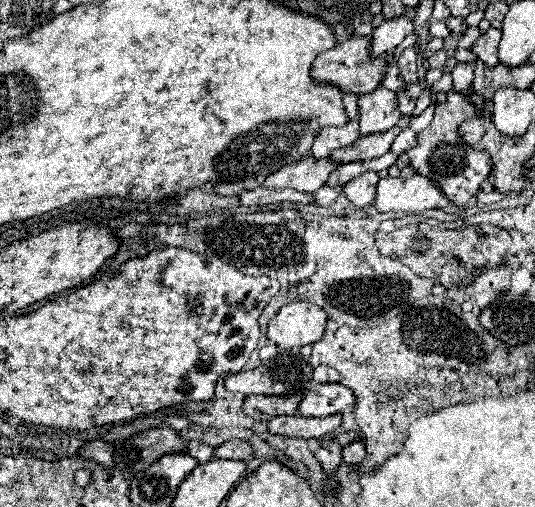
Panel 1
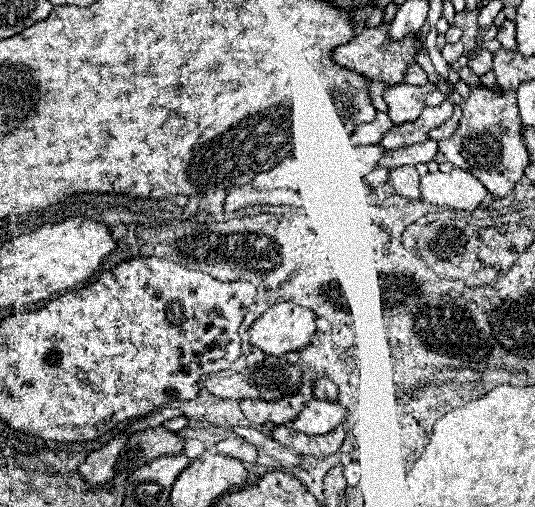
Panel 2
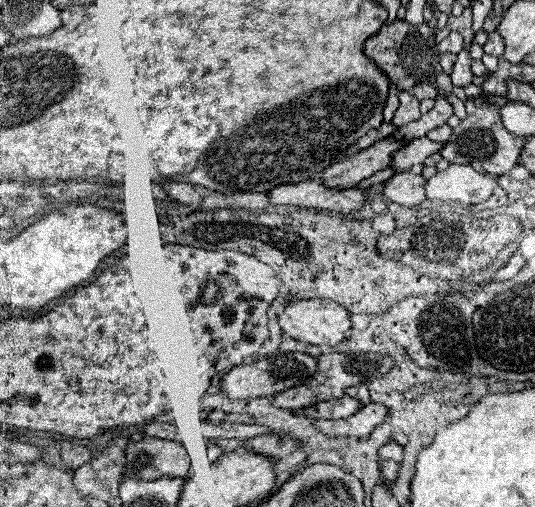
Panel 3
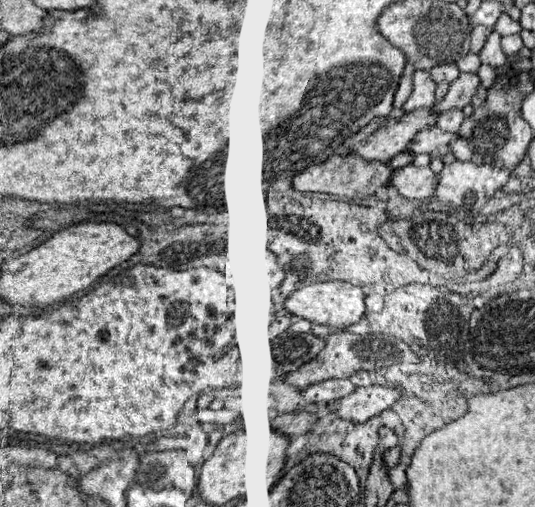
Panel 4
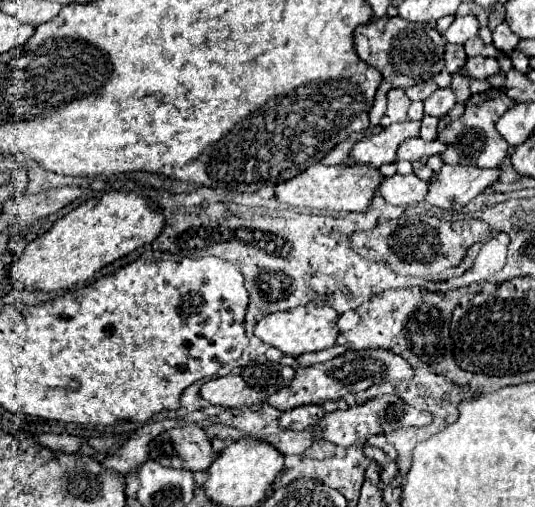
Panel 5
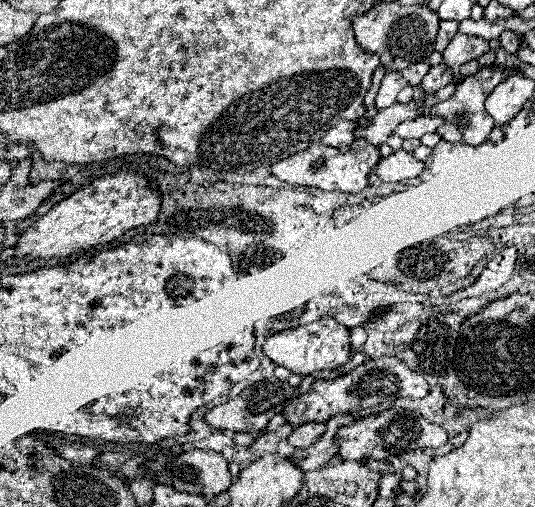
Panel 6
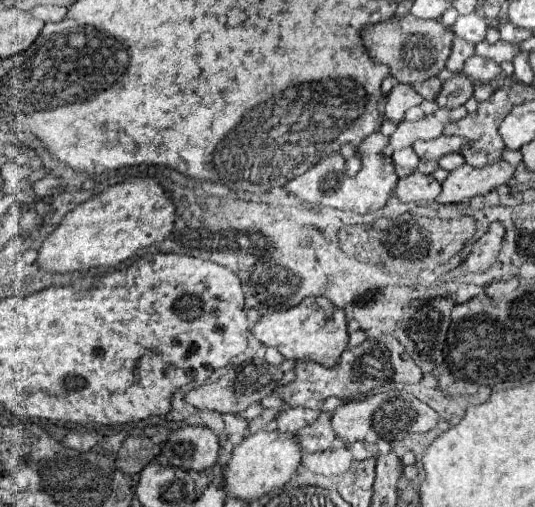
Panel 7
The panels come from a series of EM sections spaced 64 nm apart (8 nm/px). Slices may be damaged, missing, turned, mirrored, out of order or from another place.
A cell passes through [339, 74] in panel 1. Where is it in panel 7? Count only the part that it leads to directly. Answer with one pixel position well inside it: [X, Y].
[415, 49]

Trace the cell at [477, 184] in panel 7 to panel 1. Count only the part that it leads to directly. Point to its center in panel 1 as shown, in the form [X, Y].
[418, 194]

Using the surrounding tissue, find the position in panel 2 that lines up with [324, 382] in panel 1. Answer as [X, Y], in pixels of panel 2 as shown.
[320, 392]

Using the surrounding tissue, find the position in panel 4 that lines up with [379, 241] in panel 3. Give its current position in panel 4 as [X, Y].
[387, 230]

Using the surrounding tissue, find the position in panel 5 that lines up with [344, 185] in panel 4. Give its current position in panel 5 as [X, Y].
[323, 198]

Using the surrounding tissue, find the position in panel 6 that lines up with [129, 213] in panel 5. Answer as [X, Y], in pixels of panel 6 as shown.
[121, 198]

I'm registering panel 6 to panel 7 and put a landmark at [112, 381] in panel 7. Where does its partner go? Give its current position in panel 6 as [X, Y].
[123, 401]

